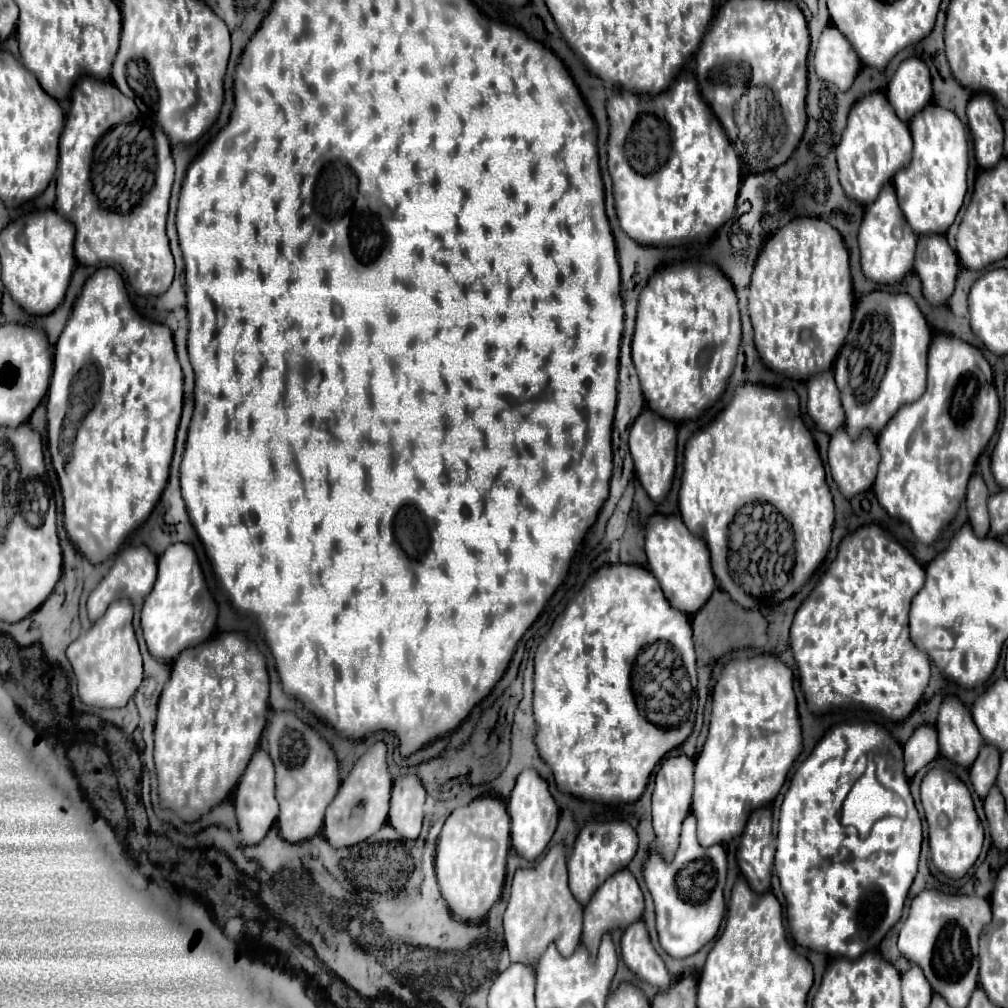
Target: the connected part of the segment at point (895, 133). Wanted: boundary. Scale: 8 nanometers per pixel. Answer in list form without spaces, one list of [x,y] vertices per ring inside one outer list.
[[[874,92],[864,96],[848,116],[846,132],[836,148],[838,156],[838,178],[848,198],[856,200],[862,206],[870,206],[880,188],[894,180],[894,174],[910,164],[912,156],[912,136],[908,124],[902,124],[894,112],[890,112],[890,104],[886,104],[886,96],[882,92]]]

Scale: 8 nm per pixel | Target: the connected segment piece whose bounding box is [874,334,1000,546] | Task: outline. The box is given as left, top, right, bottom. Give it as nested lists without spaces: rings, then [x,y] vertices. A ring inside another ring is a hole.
[[[936,334],[928,352],[928,386],[926,392],[912,404],[902,406],[896,416],[880,432],[878,450],[882,462],[874,482],[874,494],[880,506],[892,516],[906,522],[920,544],[934,544],[942,530],[956,518],[960,502],[966,496],[968,478],[974,472],[976,460],[996,432],[1000,418],[1000,400],[994,388],[992,370],[982,352],[954,336]],[[952,462],[960,464],[958,474],[950,474]]]

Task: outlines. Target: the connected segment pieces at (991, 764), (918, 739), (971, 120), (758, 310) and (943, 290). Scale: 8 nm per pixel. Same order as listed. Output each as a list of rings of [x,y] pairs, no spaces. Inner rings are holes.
[[[982,748],[978,760],[970,768],[970,782],[980,798],[988,794],[988,790],[994,786],[1000,766],[1000,752],[994,752],[994,748]]]
[[[920,726],[904,744],[906,776],[912,778],[920,768],[930,764],[938,754],[938,736],[932,726]]]
[[[974,94],[968,102],[968,126],[974,138],[974,156],[980,168],[990,170],[1004,156],[1004,130],[988,94]]]
[[[798,218],[766,242],[748,296],[754,344],[766,368],[802,382],[830,370],[850,330],[852,308],[848,250],[828,222]]]
[[[930,234],[918,240],[914,272],[922,282],[922,294],[932,306],[946,304],[954,292],[956,274],[960,270],[958,256],[944,236]]]

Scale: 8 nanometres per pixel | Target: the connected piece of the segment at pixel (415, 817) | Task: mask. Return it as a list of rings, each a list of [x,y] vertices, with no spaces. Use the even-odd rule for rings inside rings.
[[[402,776],[392,786],[388,824],[404,838],[416,840],[420,836],[424,818],[426,790],[418,776]]]

